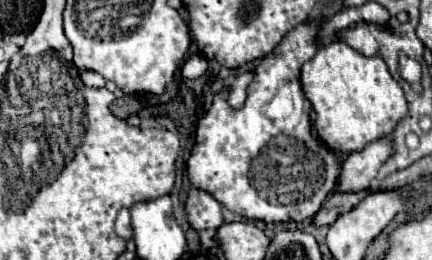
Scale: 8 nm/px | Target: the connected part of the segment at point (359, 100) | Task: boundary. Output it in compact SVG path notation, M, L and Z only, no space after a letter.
M332 41L330 45L320 47L320 51L302 65L300 79L302 79L302 89L316 113L316 129L324 139L324 143L334 151L342 151L342 153L362 151L370 141L390 135L396 129L398 121L408 111L404 91L398 85L398 81L390 75L382 57L364 57L352 47L348 47L344 41Z

